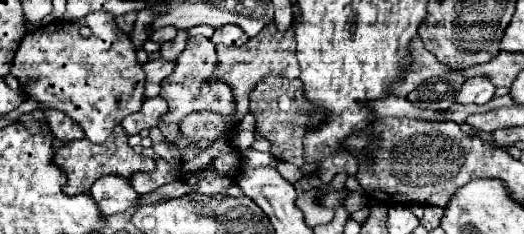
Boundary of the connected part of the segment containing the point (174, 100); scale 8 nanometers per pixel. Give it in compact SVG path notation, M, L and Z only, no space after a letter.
M193 36L185 48L185 52L177 58L177 66L173 70L173 74L169 78L163 80L163 88L161 88L161 96L167 100L169 104L169 112L165 114L165 118L159 124L159 130L163 132L163 136L175 144L179 134L179 122L183 116L191 114L191 112L199 112L199 110L213 110L213 112L221 112L221 114L233 114L235 104L233 104L233 94L229 92L227 84L217 84L217 82L207 82L207 76L215 70L215 44L211 40L207 40L205 36Z

